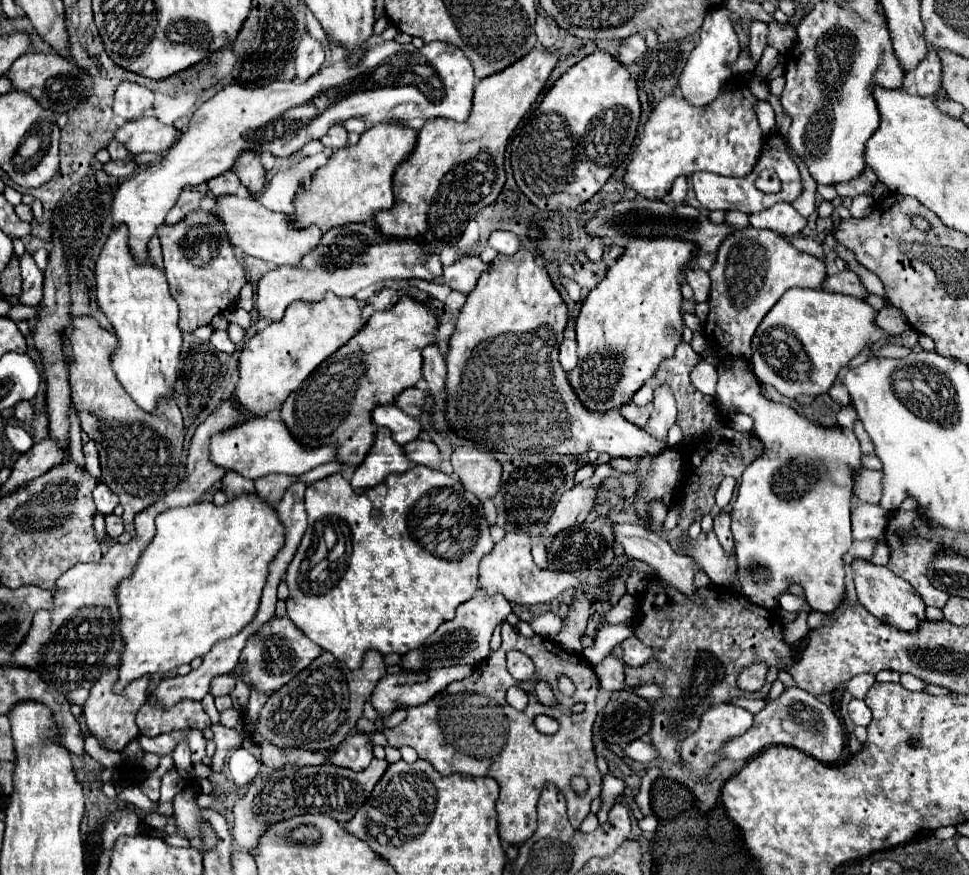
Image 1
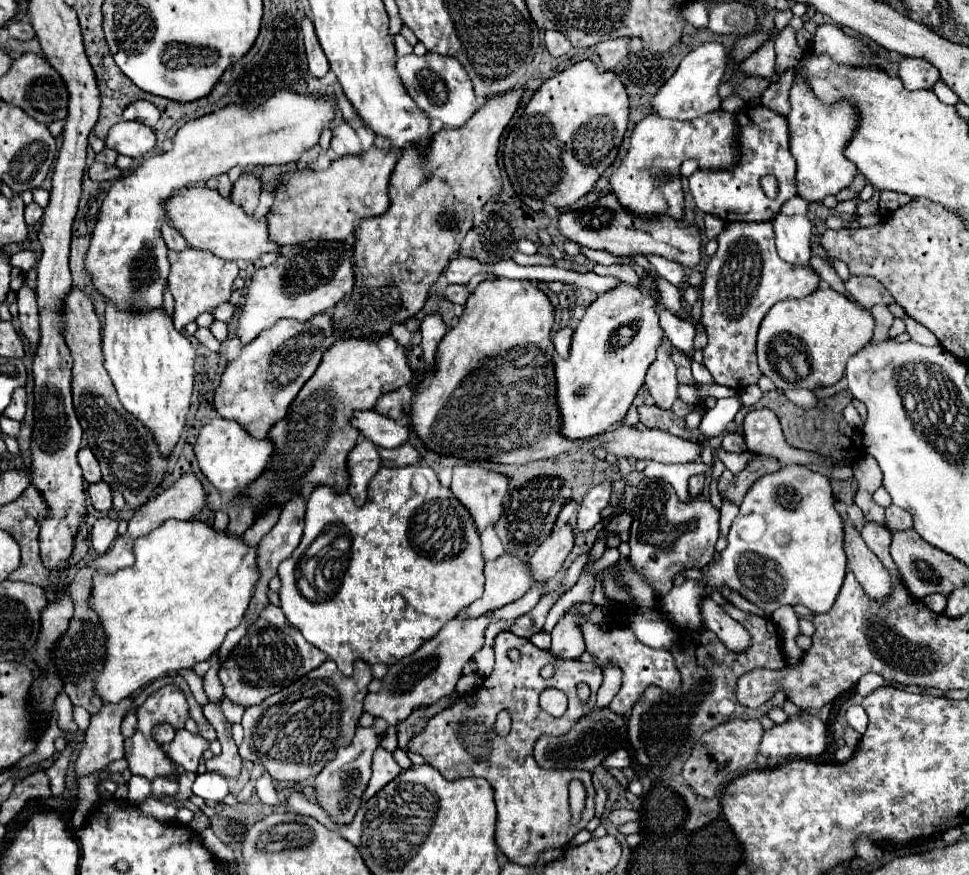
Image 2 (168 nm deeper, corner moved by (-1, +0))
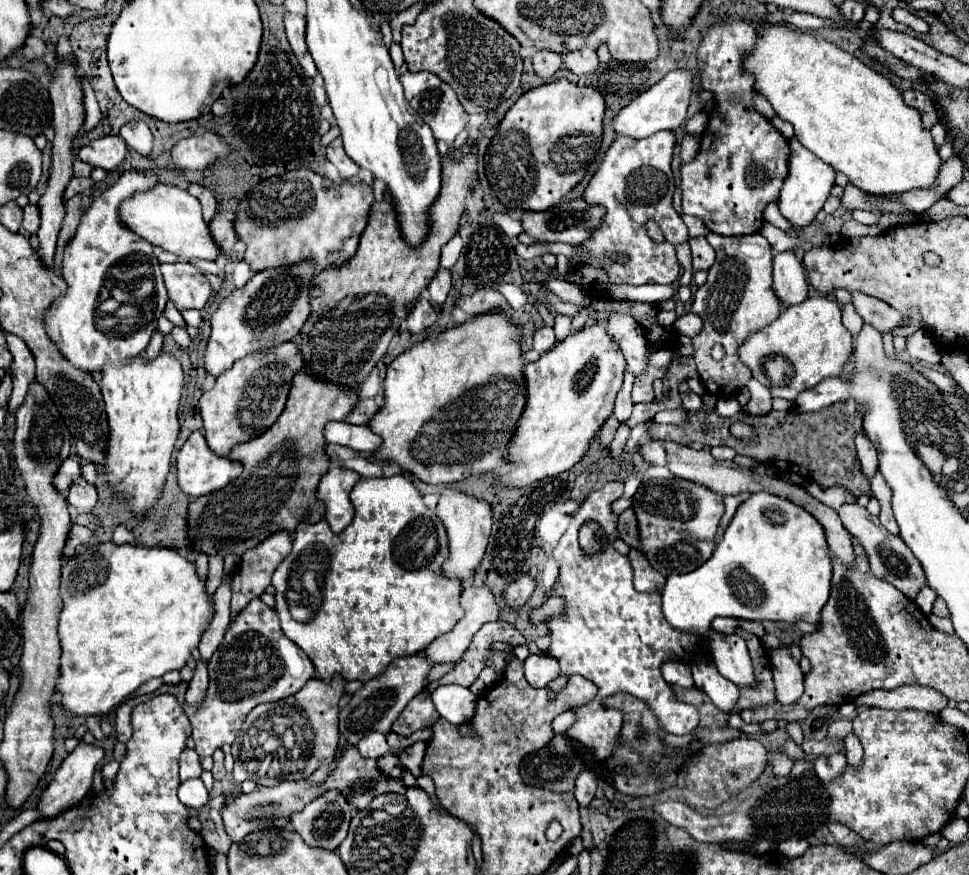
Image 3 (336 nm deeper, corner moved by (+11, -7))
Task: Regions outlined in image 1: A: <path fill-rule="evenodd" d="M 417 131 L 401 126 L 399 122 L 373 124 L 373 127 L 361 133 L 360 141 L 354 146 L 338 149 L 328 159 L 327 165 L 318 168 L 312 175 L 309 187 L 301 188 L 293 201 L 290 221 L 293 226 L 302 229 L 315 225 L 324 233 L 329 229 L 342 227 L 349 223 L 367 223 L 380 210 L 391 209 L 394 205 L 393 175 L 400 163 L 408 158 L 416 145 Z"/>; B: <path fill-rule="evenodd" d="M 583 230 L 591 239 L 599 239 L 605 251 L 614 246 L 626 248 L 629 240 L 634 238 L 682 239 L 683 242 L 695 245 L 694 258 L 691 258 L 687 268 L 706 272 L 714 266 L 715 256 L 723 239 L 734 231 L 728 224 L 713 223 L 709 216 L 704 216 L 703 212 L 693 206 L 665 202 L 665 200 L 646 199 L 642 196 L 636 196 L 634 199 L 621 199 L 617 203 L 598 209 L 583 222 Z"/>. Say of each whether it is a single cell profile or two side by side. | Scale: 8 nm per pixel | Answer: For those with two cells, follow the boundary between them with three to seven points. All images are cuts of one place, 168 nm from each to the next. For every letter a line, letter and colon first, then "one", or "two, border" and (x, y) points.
A: one
B: one

